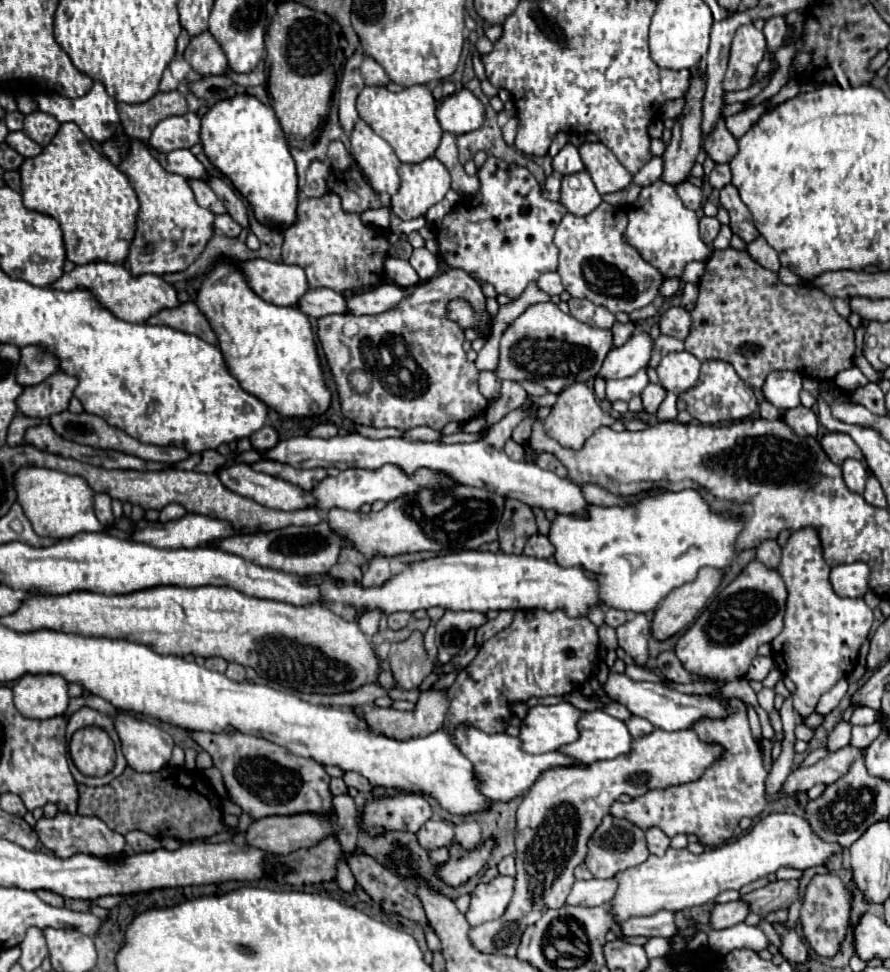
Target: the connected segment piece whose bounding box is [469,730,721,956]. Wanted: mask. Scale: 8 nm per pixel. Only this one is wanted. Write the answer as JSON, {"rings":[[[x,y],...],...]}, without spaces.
{"rings":[[[653,730],[647,736],[635,738],[627,756],[597,760],[587,766],[571,764],[543,770],[535,784],[525,792],[517,810],[517,882],[513,900],[501,918],[469,930],[471,944],[479,952],[515,956],[523,930],[535,924],[545,910],[561,908],[565,904],[575,882],[573,872],[581,862],[585,862],[589,838],[619,796],[627,794],[637,798],[653,788],[667,788],[697,780],[719,754],[719,746],[701,742],[693,730]]]}

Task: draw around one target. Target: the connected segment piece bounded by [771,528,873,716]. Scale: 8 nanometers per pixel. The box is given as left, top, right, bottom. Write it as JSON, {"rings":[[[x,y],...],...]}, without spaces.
{"rings":[[[801,528],[791,532],[779,574],[787,584],[787,610],[785,628],[779,636],[771,640],[775,666],[795,682],[797,690],[793,694],[793,706],[799,716],[807,716],[817,706],[823,692],[835,686],[837,680],[847,678],[857,664],[857,654],[865,638],[869,636],[873,624],[873,612],[863,600],[841,598],[831,588],[831,568],[823,558],[823,548],[815,528]]]}

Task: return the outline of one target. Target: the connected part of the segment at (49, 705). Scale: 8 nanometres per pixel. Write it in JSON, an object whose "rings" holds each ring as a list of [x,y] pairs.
{"rings":[[[23,676],[13,686],[13,702],[23,718],[45,720],[61,716],[69,704],[67,682],[61,676]]]}

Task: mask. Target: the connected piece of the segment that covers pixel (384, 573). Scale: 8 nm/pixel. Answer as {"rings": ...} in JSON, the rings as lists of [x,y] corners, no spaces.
{"rings":[[[375,554],[373,560],[369,562],[369,570],[363,574],[363,584],[365,586],[379,586],[381,582],[387,582],[391,578],[389,572],[389,558]]]}

